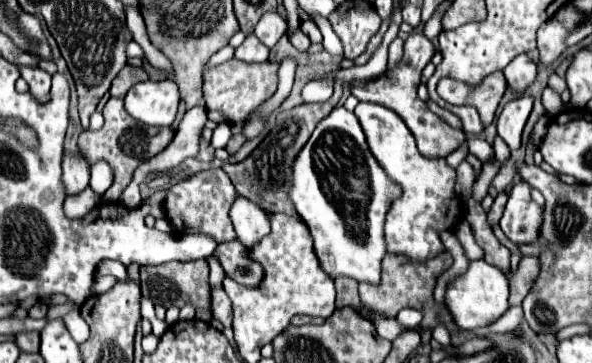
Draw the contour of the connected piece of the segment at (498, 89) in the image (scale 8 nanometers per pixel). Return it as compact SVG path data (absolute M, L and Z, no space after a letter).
M493 73L485 77L479 85L467 85L457 79L441 79L437 85L437 93L441 99L453 105L475 105L485 127L495 119L495 111L499 107L499 99L505 91L503 73Z

